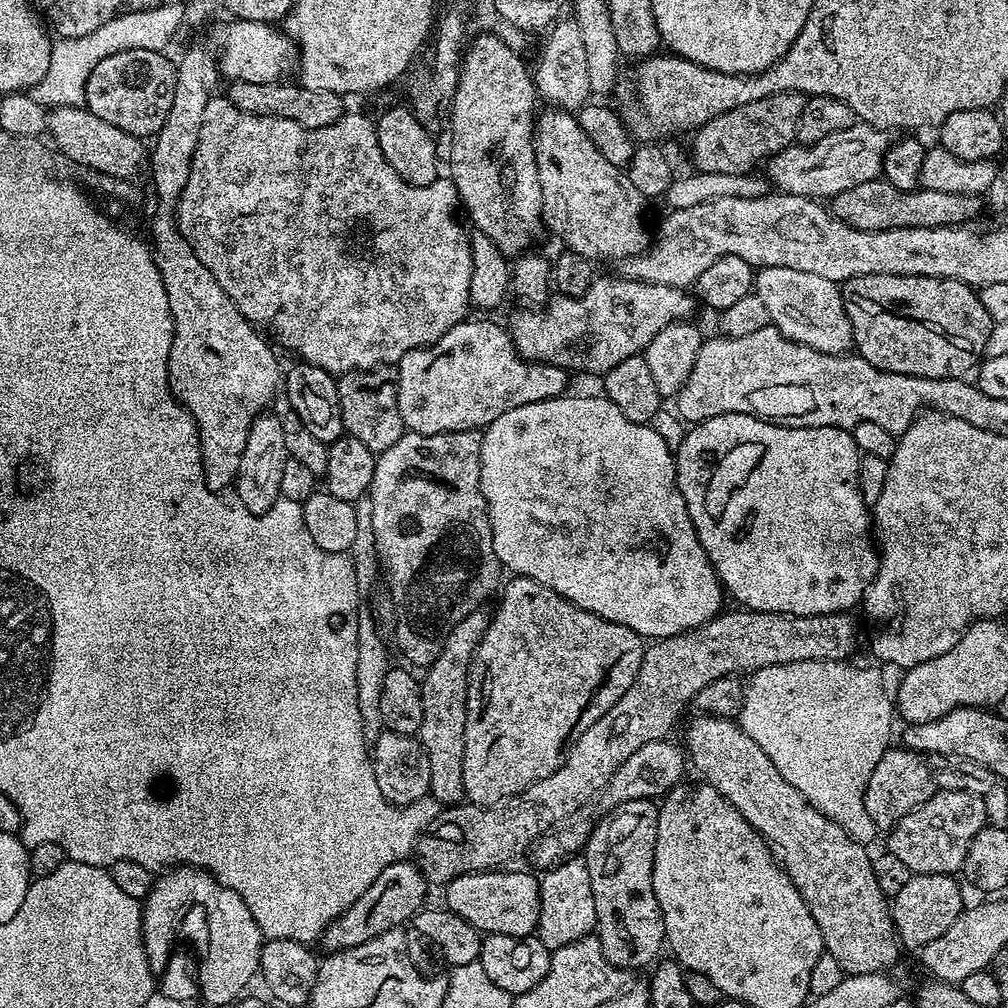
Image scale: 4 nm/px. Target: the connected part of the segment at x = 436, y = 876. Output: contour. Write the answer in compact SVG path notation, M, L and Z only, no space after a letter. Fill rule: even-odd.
M729 610L721 611L719 616L713 618L709 624L704 624L700 628L691 630L682 630L676 636L665 636L657 639L655 642L649 643L644 649L644 657L642 658L642 666L636 675L636 681L630 686L630 690L626 690L626 694L622 694L622 698L618 698L618 702L614 702L614 706L610 706L610 710L606 710L606 714L602 714L602 718L598 718L598 722L594 722L594 726L590 726L590 730L586 730L582 735L572 743L572 747L568 750L568 759L564 761L562 767L554 770L554 774L550 774L550 778L542 778L538 782L534 782L534 786L530 786L526 790L522 790L513 796L507 796L502 802L497 804L489 804L481 806L471 802L461 802L455 806L445 807L438 814L438 818L434 818L434 822L426 825L422 835L416 840L414 849L414 862L420 868L424 879L428 881L429 885L446 886L455 877L464 876L466 873L494 870L498 867L507 865L504 864L512 859L517 853L524 853L534 845L536 840L541 836L547 835L556 827L563 825L565 822L571 821L572 816L579 810L583 804L588 804L592 799L599 797L603 793L605 786L610 782L610 778L614 774L614 770L618 770L618 766L622 766L622 762L626 762L626 758L630 758L630 754L634 754L634 750L639 750L640 747L646 746L646 742L654 742L655 740L665 739L669 735L668 731L676 724L676 719L684 712L684 707L691 705L695 701L698 690L702 690L702 686L710 686L710 682L718 682L718 678L723 676L736 676L751 673L758 668L765 668L766 666L774 666L775 664L789 664L790 662L806 662L807 660L842 660L847 661L848 656L856 648L856 624L851 620L851 615L848 612L835 612L834 614L818 614L817 616L791 616L785 612L756 612L753 610L736 610L740 612L728 612Z

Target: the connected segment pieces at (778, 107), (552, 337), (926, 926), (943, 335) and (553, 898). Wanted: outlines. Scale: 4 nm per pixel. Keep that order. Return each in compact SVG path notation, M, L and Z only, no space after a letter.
M779 92L770 98L758 98L747 106L738 106L718 114L696 129L692 140L692 168L706 174L742 175L751 173L755 164L763 165L784 148L793 147L798 118L804 109L805 97L799 92Z
M600 274L580 297L556 294L543 306L520 306L506 320L506 327L523 360L553 364L573 373L603 374L618 366L618 362L641 355L662 326L673 324L675 320L688 320L695 308L698 304L691 291L629 280L623 274Z
M913 874L906 882L906 886L902 886L902 890L898 890L898 894L891 897L892 921L905 949L919 950L934 942L934 938L942 938L942 934L950 930L954 918L958 918L964 911L964 892L956 879L955 875Z
M866 274L845 280L842 291L855 351L878 370L927 380L955 380L967 377L967 372L971 373L988 351L988 339L994 321L990 314L986 314L986 306L982 306L979 295L960 280L943 280L933 276Z
M565 858L539 877L540 913L535 935L550 950L570 946L570 942L591 937L596 932L594 891L586 862L582 858Z

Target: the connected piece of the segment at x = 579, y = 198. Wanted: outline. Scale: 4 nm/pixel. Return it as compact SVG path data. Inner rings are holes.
M541 111L539 115L535 117L536 162L538 164L538 182L542 182L543 227L547 229L547 231L549 228L549 230L564 243L563 247L567 249L567 251L577 252L593 262L599 262L599 260L620 260L619 262L626 262L630 257L637 256L638 253L643 252L650 243L650 228L648 232L647 226L644 225L644 204L646 204L646 198L634 187L634 182L630 182L630 178L625 169L614 166L614 162L606 162L606 154L602 154L602 150L598 150L598 146L594 146L594 142L590 142L590 138L586 138L586 134L580 128L580 123L576 121L575 115L573 115L571 111L547 111L548 112Z

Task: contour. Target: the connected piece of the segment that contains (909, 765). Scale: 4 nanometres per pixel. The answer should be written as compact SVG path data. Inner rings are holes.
M903 746L889 747L888 751L882 754L882 758L878 758L874 774L870 774L870 782L864 795L866 814L870 814L877 829L890 830L899 820L906 818L910 810L925 804L937 790L936 783L932 781L929 761L921 753Z

